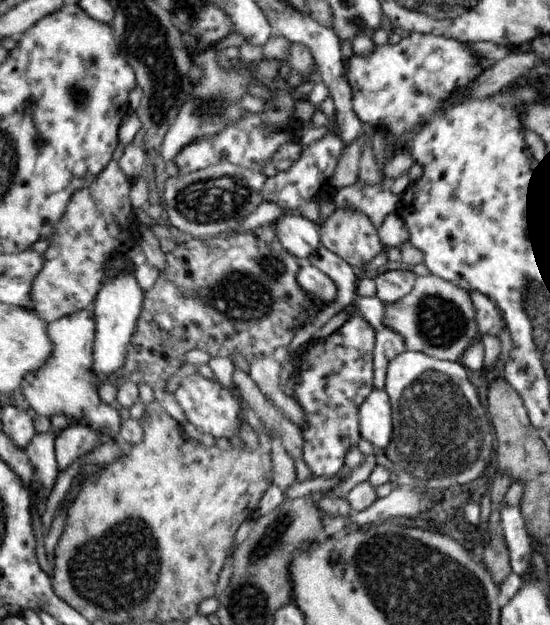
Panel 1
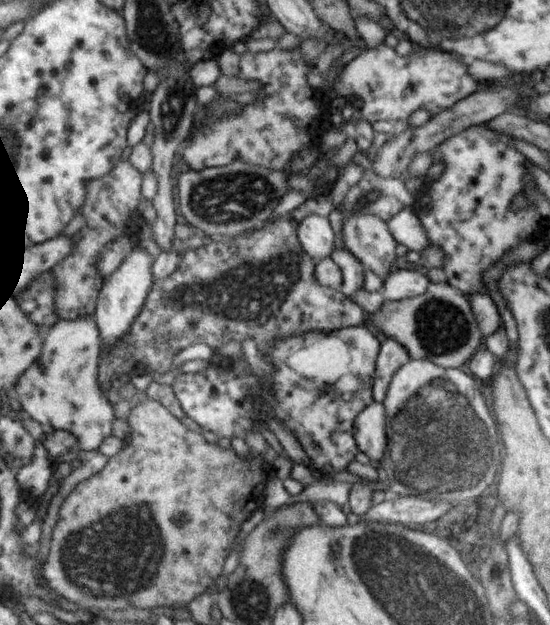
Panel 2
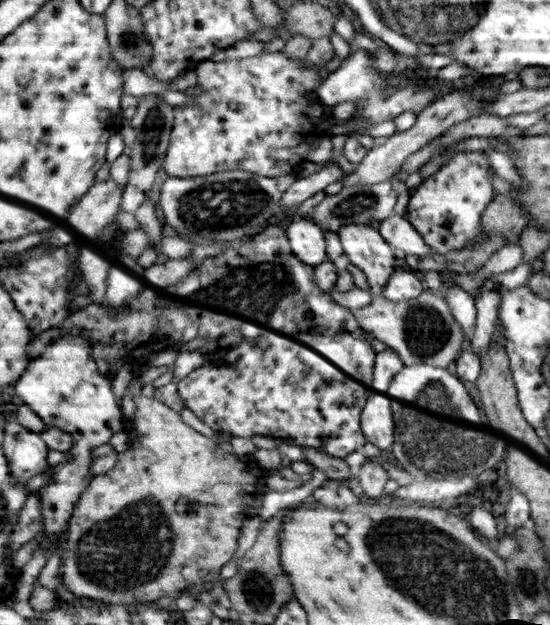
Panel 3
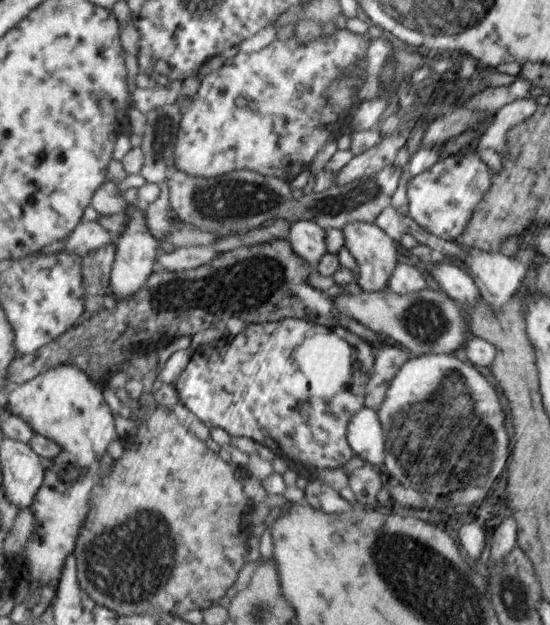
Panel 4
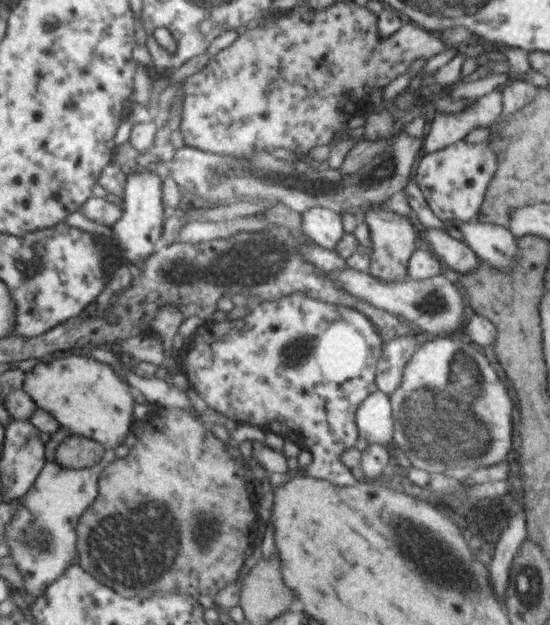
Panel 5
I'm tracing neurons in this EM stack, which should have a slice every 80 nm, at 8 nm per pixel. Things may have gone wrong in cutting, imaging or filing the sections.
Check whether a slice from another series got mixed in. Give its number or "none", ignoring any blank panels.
none

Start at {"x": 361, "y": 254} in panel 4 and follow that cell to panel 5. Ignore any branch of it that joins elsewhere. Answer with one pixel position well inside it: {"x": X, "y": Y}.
{"x": 392, "y": 240}

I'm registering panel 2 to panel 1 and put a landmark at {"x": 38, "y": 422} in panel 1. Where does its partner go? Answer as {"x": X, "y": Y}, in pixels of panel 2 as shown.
{"x": 35, "y": 426}

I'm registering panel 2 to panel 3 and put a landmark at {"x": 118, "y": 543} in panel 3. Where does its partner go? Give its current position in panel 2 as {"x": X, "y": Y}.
{"x": 108, "y": 550}

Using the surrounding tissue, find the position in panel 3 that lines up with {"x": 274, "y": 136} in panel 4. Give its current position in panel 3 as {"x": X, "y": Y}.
{"x": 270, "y": 141}

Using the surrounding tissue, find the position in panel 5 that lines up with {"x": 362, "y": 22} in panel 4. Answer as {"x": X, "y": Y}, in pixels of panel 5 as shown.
{"x": 368, "y": 0}

